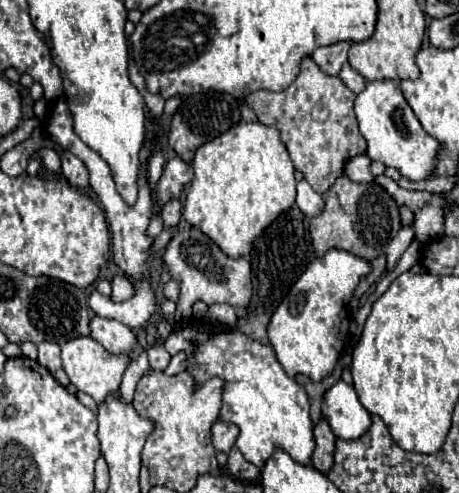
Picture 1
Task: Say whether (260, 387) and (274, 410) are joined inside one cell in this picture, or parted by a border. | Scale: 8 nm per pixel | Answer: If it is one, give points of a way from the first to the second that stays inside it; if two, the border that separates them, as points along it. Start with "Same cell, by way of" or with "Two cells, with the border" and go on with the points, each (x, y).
Same cell, by way of (276, 405)

